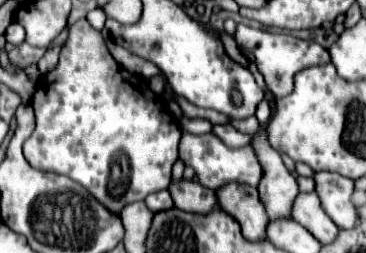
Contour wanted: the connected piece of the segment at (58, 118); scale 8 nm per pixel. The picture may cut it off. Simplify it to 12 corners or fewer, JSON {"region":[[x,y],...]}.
{"region":[[86,18],[32,96],[40,170],[108,210],[166,190],[182,136]]}

